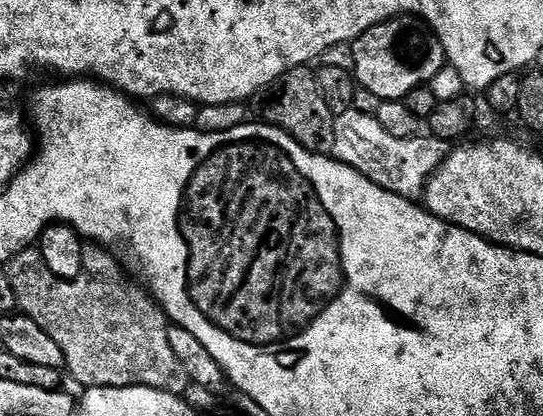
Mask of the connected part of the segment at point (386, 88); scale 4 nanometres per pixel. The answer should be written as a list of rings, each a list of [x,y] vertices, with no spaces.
[[[399,16],[390,18],[387,22],[381,22],[380,25],[360,35],[352,45],[356,56],[356,64],[352,73],[359,87],[368,92],[376,92],[376,96],[384,100],[388,98],[405,100],[417,86],[429,84],[436,76],[436,72],[440,72],[440,68],[448,65],[446,50],[440,44],[440,40],[421,18],[413,16]]]

